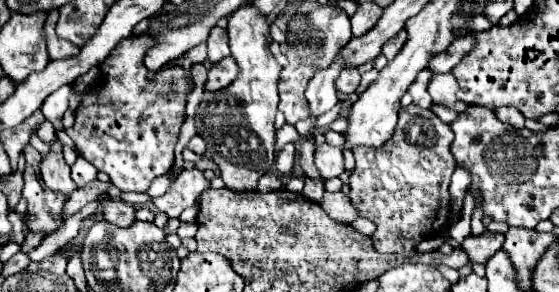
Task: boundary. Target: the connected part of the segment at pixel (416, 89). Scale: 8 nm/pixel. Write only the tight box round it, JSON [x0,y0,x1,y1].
[409,70,433,108]

